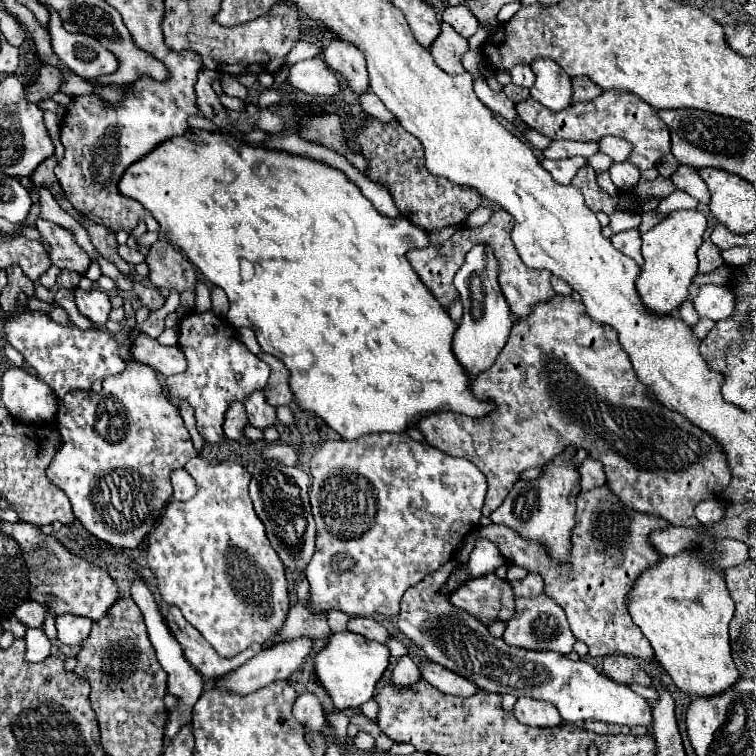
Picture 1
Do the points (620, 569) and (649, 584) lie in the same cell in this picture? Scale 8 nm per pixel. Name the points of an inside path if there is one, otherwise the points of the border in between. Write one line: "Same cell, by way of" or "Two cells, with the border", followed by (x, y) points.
Two cells, with the border (657, 664), (654, 648), (638, 625), (634, 623), (628, 611), (626, 601), (640, 575), (643, 575), (654, 565), (657, 565), (660, 562), (661, 556)

